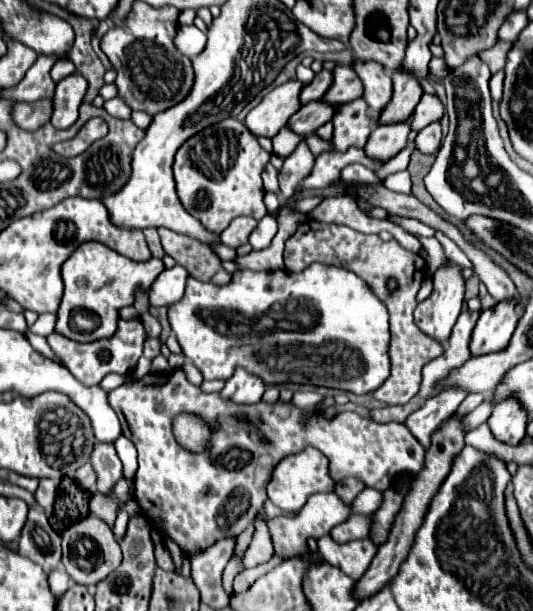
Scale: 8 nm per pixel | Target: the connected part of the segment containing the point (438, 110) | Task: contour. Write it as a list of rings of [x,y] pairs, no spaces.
[[[425,93],[421,97],[421,101],[419,101],[419,107],[413,111],[413,115],[415,117],[411,121],[411,127],[413,127],[413,131],[419,131],[419,129],[423,129],[429,123],[441,121],[441,117],[443,117],[443,103],[437,97]]]

